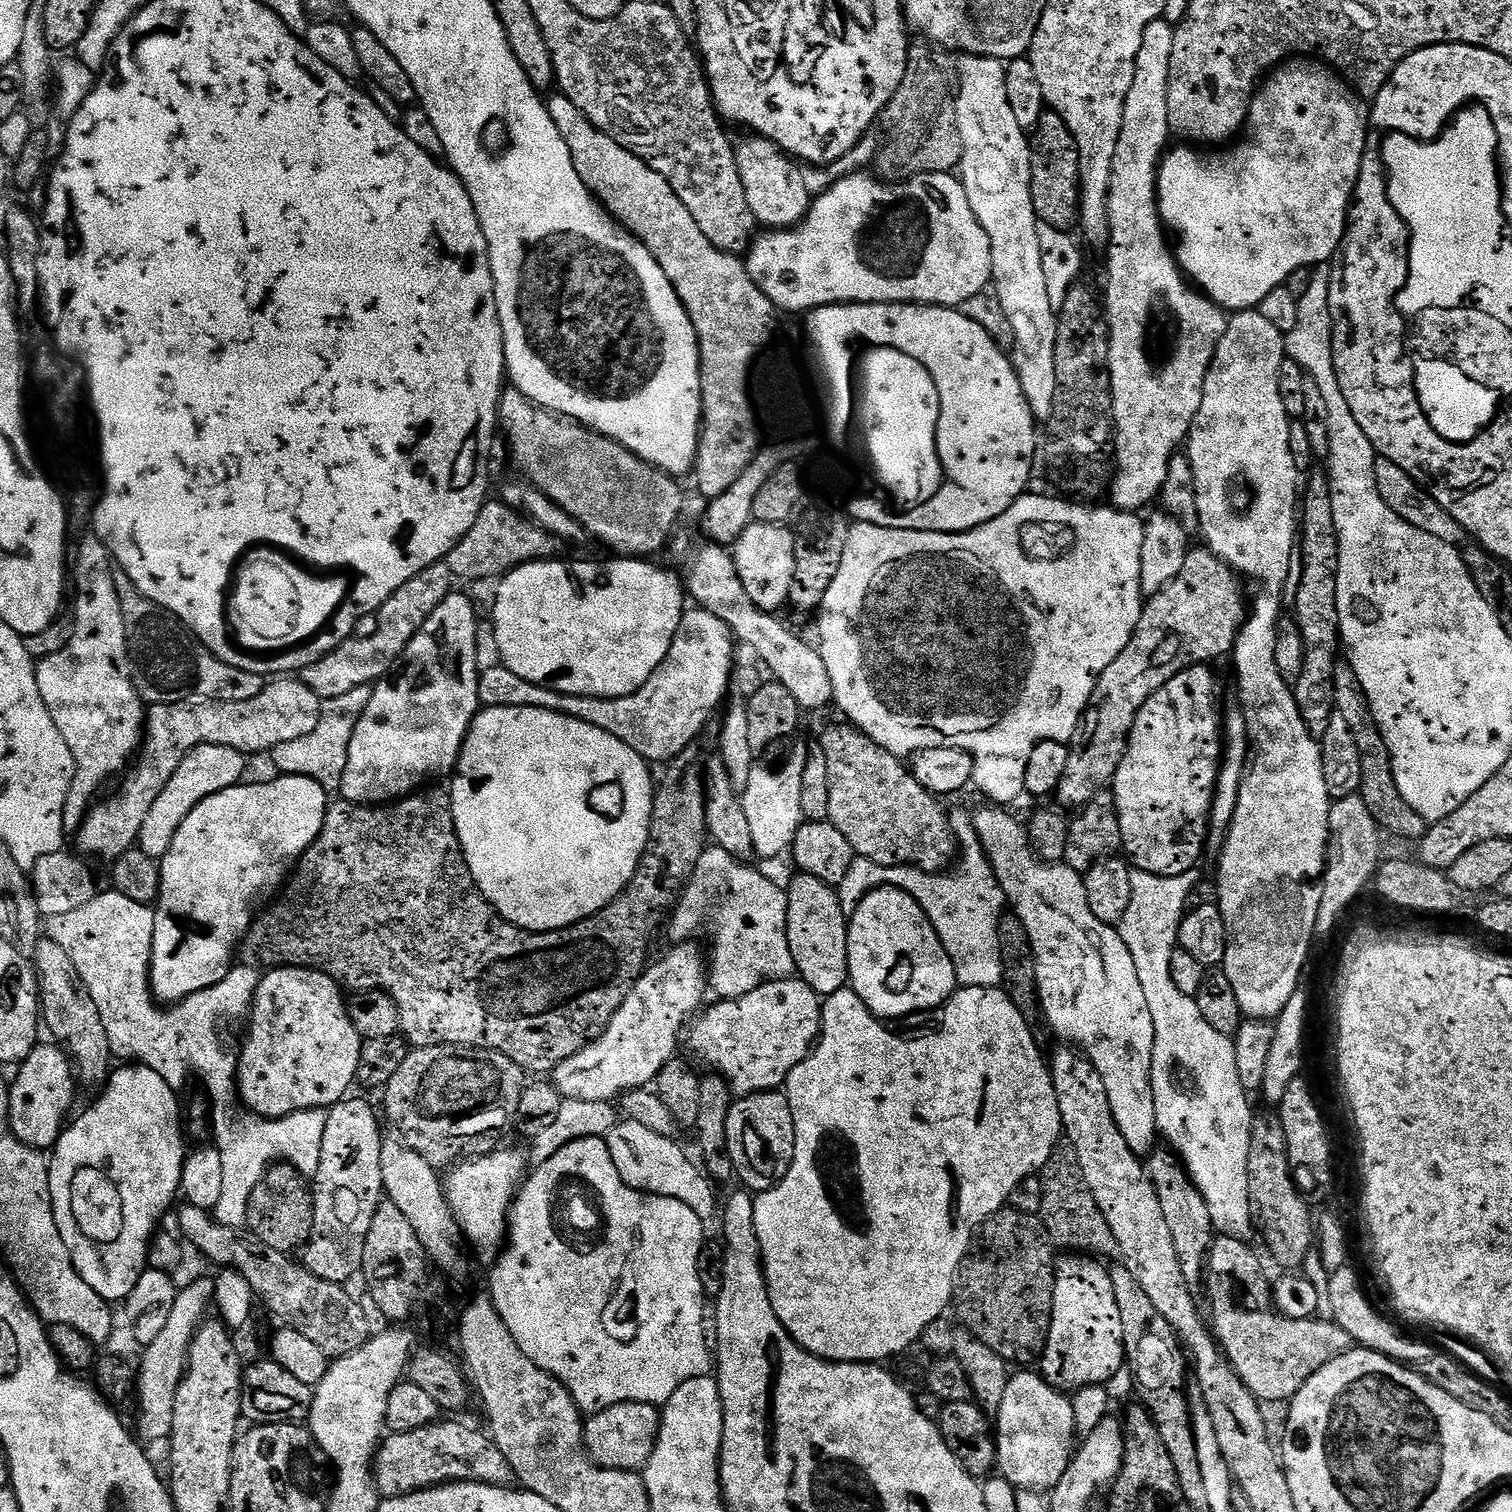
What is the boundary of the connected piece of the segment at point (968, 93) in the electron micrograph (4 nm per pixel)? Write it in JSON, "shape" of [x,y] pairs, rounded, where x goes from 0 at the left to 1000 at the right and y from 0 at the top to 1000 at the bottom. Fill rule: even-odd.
{"shape":[[[636,36],[634,40],[635,46],[635,62],[634,62],[634,86],[636,86],[636,104],[634,112],[634,118],[639,126],[639,131],[642,131],[642,139],[647,144],[649,152],[652,152],[652,157],[655,157],[656,163],[656,185],[657,192],[663,200],[663,205],[665,205],[665,210],[668,210],[668,216],[671,218],[671,226],[672,228],[668,231],[668,237],[671,245],[673,247],[673,253],[676,255],[676,261],[679,261],[679,266],[681,269],[683,274],[686,278],[692,279],[697,269],[697,258],[698,257],[698,245],[697,245],[697,234],[698,233],[698,210],[700,207],[694,202],[694,196],[692,192],[692,179],[689,179],[689,163],[687,163],[687,146],[684,139],[683,130],[683,97],[681,90],[671,78],[670,71],[666,65],[665,61],[665,42],[665,40],[652,38],[651,37]]]}

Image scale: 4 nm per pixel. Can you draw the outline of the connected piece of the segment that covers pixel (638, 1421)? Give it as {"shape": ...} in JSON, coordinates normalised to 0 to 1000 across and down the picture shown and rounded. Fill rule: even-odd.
{"shape":[[[411,927],[390,936],[386,940],[386,958],[396,971],[423,974],[430,967],[430,962],[433,962],[437,935],[433,929]]]}

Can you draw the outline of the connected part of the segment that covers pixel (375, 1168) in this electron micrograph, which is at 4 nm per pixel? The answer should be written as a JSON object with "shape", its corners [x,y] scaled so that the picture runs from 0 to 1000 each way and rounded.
{"shape":[[[228,726],[216,733],[216,750],[213,750],[213,769],[210,769],[210,774],[208,778],[208,813],[206,819],[200,826],[200,835],[210,845],[216,848],[229,850],[239,843],[241,838],[241,827],[242,827],[242,816],[245,816],[245,808],[247,808],[247,803],[255,793],[253,782],[253,758],[255,752],[251,751],[251,741],[249,735],[241,728]]]}

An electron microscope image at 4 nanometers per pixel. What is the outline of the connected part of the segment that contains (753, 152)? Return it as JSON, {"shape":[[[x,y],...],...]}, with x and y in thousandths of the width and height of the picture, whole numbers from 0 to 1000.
{"shape":[[[493,90],[486,96],[486,106],[489,117],[493,128],[495,138],[501,147],[509,152],[526,150],[534,143],[536,138],[537,128],[530,116],[530,110],[513,95],[505,91]]]}

